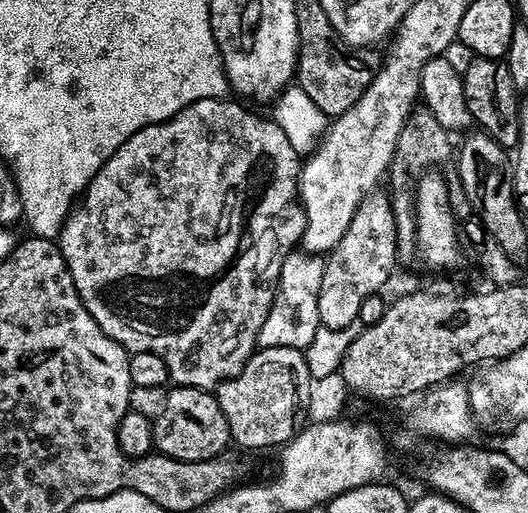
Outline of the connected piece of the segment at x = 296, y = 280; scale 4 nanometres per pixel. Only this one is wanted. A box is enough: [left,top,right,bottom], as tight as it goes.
[257,250,325,350]

